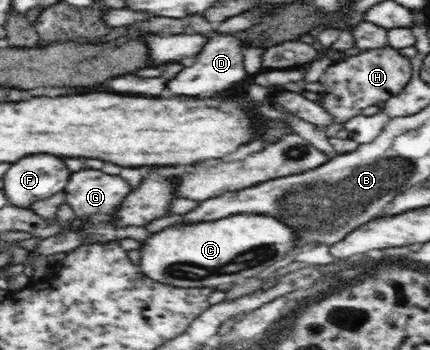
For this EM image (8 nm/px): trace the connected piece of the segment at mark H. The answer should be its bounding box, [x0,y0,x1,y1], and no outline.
[314,46,413,126]

